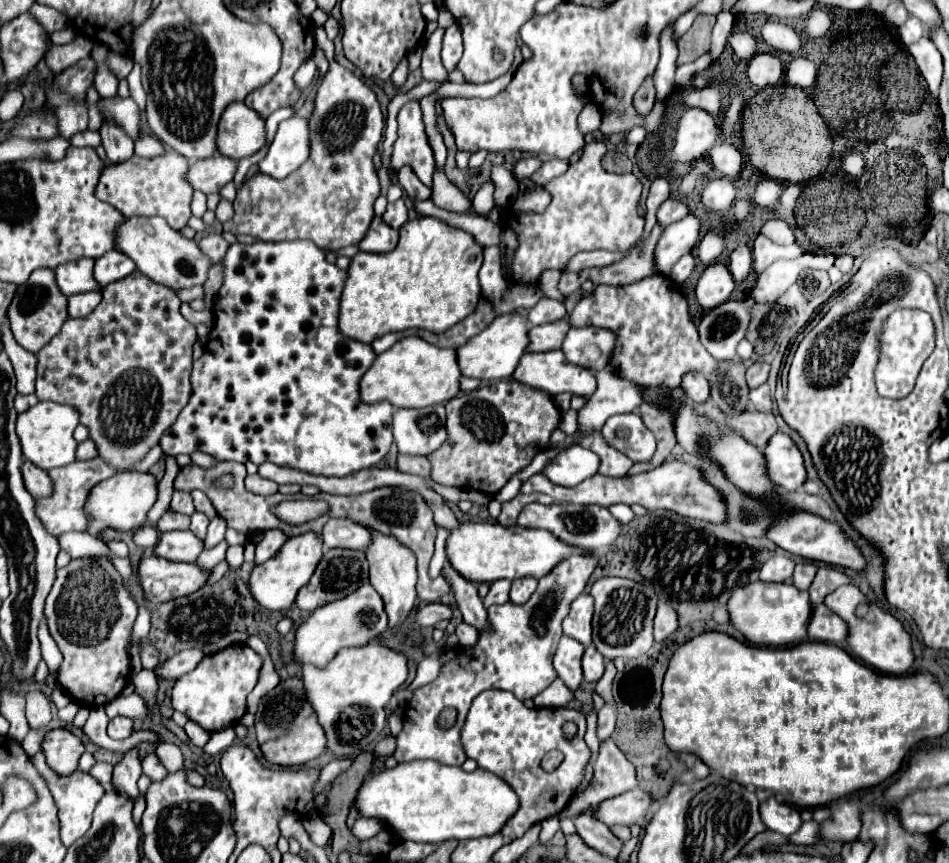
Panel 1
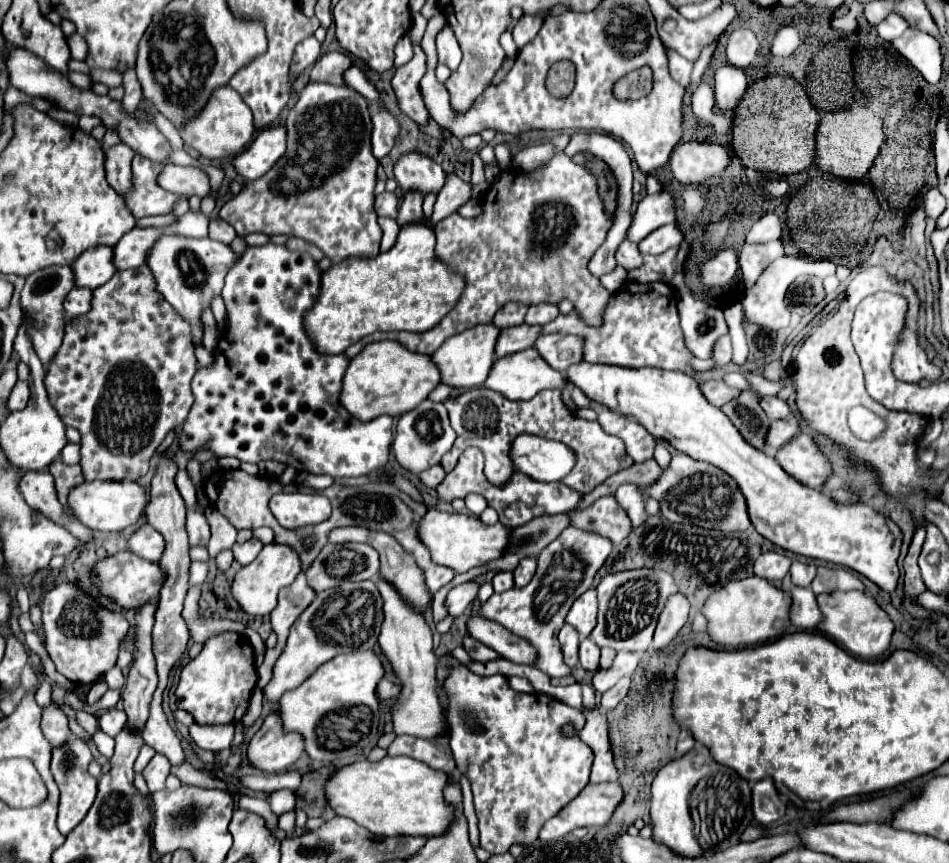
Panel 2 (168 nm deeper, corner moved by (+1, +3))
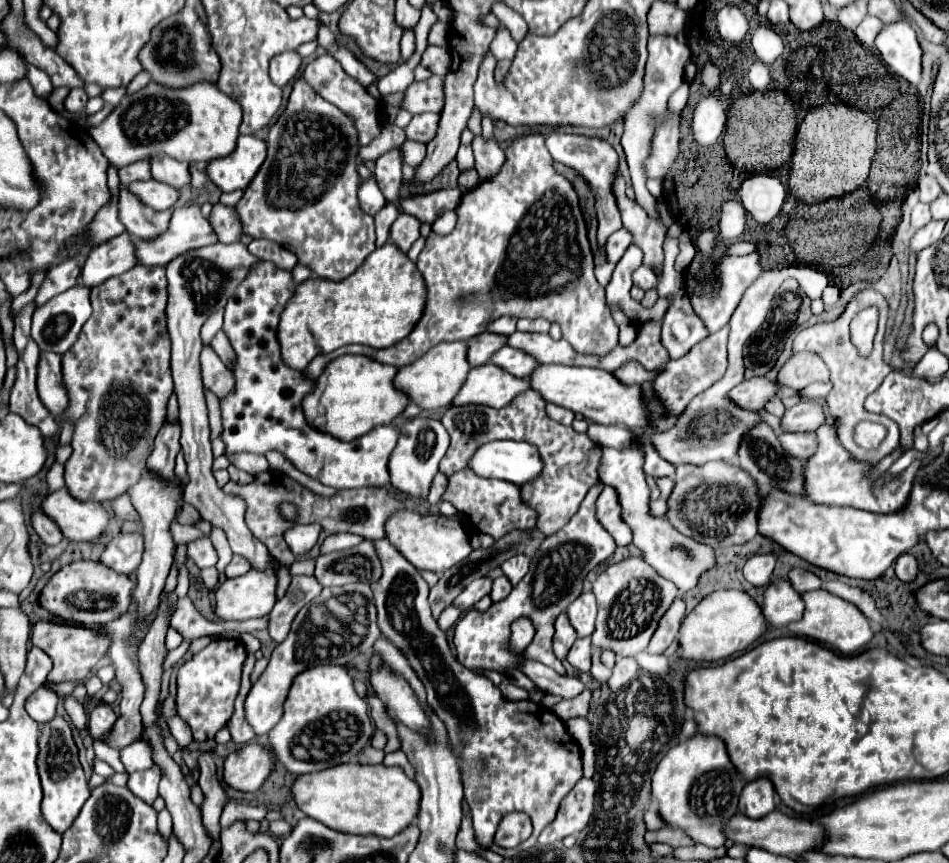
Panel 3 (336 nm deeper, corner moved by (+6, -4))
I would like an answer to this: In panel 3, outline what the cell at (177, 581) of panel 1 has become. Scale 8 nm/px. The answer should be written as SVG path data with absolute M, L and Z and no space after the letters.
M74 561L50 577L46 587L40 591L38 603L66 623L78 623L92 629L116 619L116 615L122 615L122 611L130 605L130 593L134 587L136 583L126 575L114 575L114 571L102 567L98 561Z

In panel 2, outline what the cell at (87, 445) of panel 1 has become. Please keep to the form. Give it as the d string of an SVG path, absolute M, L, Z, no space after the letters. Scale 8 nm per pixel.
M67 444L67 448L61 452L61 460L65 464L79 464L79 448L79 444Z

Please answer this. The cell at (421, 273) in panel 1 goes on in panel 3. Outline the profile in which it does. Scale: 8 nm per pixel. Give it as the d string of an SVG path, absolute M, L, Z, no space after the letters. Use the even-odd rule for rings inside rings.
M386 243L370 253L364 263L342 281L310 277L294 289L280 317L276 337L282 361L290 369L302 371L318 353L330 353L342 345L368 345L374 349L398 343L422 317L424 283L418 269L400 253L394 243ZM314 339L314 341L312 341Z

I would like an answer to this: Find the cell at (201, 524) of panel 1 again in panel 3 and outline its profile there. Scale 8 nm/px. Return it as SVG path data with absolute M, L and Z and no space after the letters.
M204 537L204 539L196 539L196 541L188 543L188 557L198 565L198 569L214 567L216 561L218 561L216 551L214 551L214 545L210 543L208 537Z

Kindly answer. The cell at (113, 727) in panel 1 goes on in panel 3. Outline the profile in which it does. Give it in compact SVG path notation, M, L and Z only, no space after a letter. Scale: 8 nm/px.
M98 703L92 711L90 711L90 721L88 721L88 727L90 727L90 733L92 735L102 735L106 733L114 723L116 723L116 715L112 711L112 707L108 703Z

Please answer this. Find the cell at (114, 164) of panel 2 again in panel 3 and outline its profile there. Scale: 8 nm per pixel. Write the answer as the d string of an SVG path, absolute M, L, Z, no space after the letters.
M120 185L120 221L124 223L126 231L130 231L130 235L134 239L144 239L150 241L158 235L162 235L168 229L168 221L172 215L172 209L166 211L150 211L146 207L142 207L142 203L138 203L138 199L134 199L124 185Z

